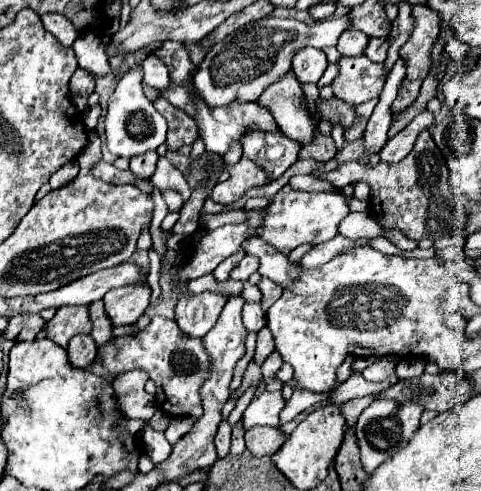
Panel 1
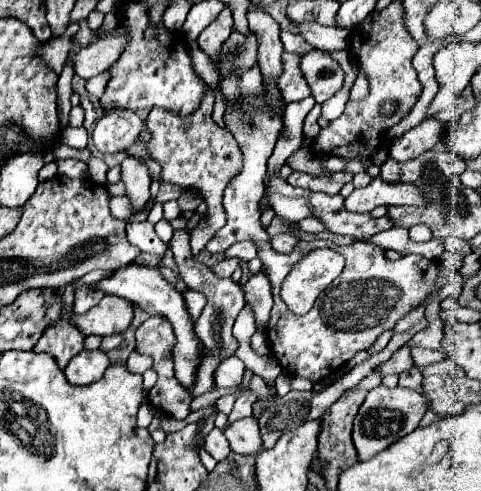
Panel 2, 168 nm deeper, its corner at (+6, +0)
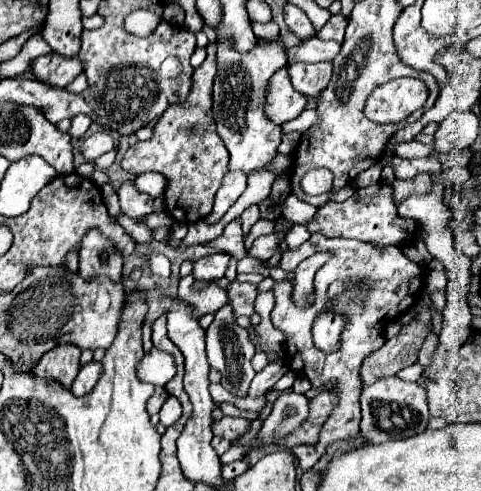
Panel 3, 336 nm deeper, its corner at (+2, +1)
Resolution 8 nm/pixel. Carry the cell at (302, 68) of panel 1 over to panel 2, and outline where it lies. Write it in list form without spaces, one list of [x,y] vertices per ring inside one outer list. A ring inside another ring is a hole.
[[[283,53],[283,63],[285,63],[285,75],[281,75],[281,95],[287,103],[291,101],[301,101],[311,95],[311,87],[301,71],[301,55],[297,53]]]

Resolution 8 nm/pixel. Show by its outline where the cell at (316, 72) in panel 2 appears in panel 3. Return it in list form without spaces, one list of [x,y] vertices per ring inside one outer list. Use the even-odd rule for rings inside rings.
[[[295,62],[289,66],[289,80],[297,92],[317,98],[331,80],[331,62]]]

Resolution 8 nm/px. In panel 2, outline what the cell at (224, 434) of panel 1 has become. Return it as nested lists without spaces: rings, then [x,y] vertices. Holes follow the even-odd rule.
[[[217,427],[205,437],[203,447],[207,449],[207,453],[215,461],[223,461],[231,453],[231,447],[229,447],[229,441],[225,439],[225,435],[223,435],[223,429],[217,429]]]

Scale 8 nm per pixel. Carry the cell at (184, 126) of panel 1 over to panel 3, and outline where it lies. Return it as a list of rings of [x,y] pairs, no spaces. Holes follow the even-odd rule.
[[[209,44],[205,62],[193,74],[191,96],[179,104],[169,106],[169,110],[161,114],[153,138],[131,146],[121,160],[123,170],[133,178],[145,172],[159,172],[167,178],[165,210],[179,224],[193,224],[211,214],[215,192],[219,190],[223,176],[227,174],[229,152],[225,150],[211,116],[211,88],[215,72],[215,44]]]

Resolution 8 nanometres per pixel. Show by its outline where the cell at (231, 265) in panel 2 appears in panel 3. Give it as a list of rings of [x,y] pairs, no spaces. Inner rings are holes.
[[[217,252],[205,258],[199,258],[193,264],[193,278],[195,280],[219,280],[225,276],[227,262],[229,262],[229,254],[225,252]]]

